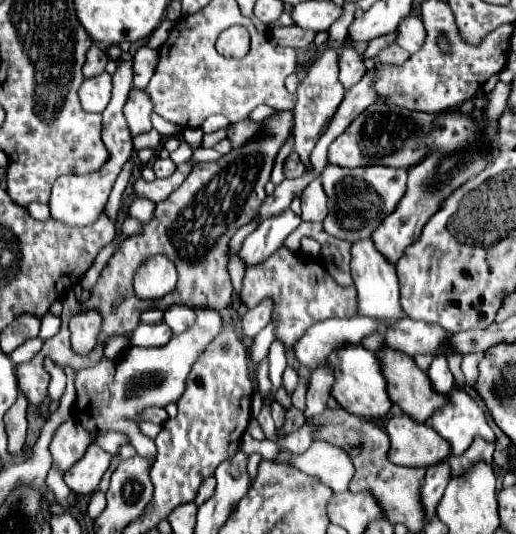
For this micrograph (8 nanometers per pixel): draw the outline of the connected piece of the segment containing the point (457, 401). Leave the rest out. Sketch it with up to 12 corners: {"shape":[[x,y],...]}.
{"shape":[[462,387],[432,415],[432,427],[464,453],[474,435],[494,441],[484,411]]}

